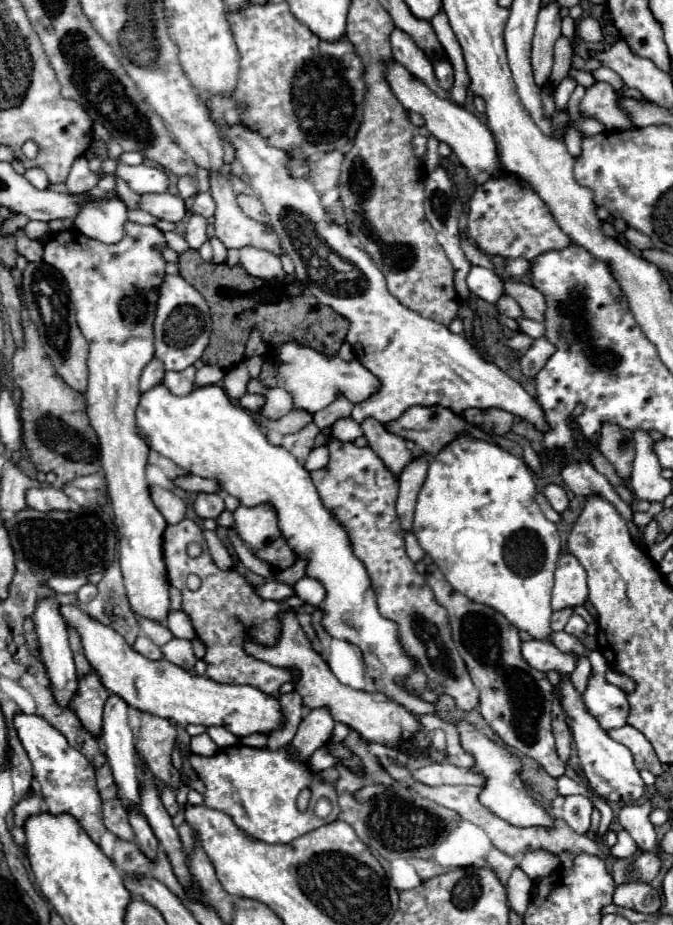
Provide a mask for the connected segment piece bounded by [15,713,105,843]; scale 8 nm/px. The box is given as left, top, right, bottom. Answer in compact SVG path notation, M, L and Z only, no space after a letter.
M27 713L15 715L15 729L33 763L33 773L41 787L49 813L51 815L69 813L87 831L87 835L95 843L99 843L99 837L105 833L105 825L103 825L101 797L99 797L99 791L95 785L93 765L77 749L73 749L57 729L53 729L39 715L27 715Z

